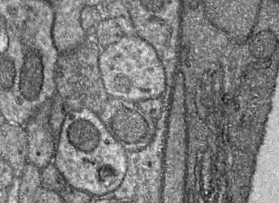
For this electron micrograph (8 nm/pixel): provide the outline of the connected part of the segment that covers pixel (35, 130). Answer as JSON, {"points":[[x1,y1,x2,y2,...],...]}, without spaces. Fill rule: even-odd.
{"points":[[50,117,31,118,24,125,28,139,27,160,39,169,53,162,55,153,56,140,50,128,49,119]]}

